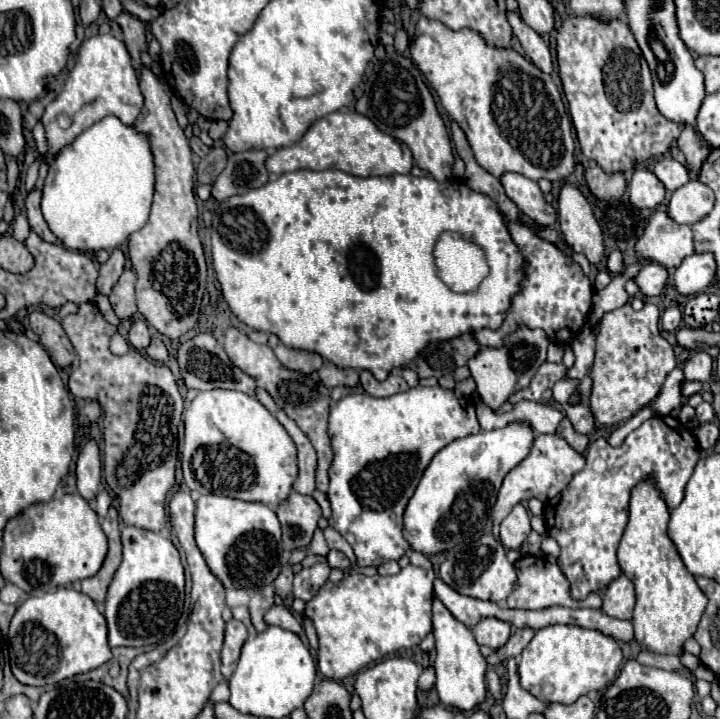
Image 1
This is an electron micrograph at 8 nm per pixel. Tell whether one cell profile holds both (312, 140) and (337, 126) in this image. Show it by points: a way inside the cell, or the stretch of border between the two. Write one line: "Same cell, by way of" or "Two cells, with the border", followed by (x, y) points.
Same cell, by way of (313, 134)

